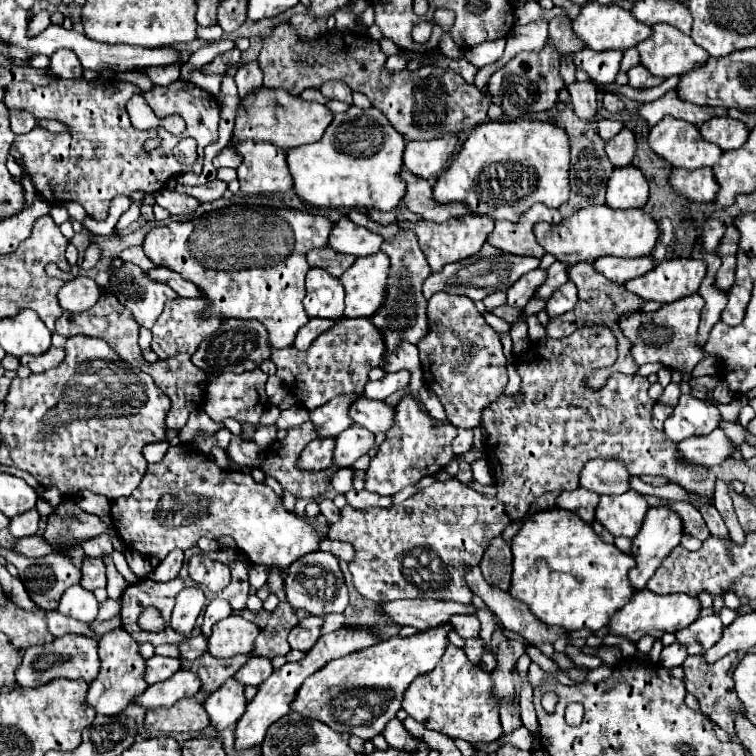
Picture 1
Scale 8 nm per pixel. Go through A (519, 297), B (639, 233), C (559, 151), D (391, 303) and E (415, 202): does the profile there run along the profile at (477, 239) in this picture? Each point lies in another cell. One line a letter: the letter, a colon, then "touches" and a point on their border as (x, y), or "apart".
A: apart
B: apart
C: touches (483, 214)
D: touches (422, 251)
E: touches (445, 220)

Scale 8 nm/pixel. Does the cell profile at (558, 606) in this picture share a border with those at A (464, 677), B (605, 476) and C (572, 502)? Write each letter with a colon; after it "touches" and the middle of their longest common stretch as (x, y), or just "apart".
A: apart
B: apart
C: touches (575, 513)

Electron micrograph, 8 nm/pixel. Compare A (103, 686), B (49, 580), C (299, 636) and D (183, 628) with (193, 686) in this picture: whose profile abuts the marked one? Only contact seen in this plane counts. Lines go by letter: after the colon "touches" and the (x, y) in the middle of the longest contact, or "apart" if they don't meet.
A: touches (140, 693)
B: apart
C: apart
D: apart

